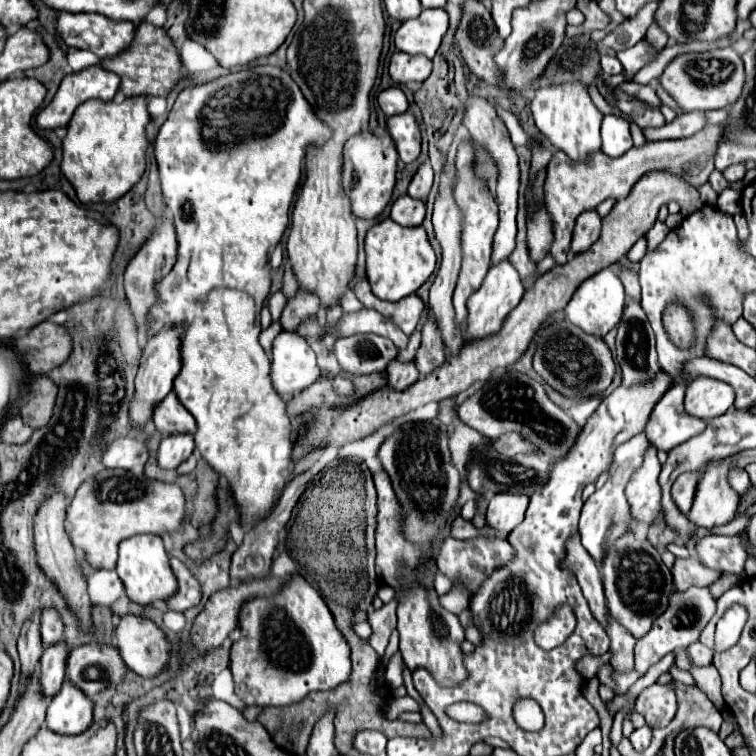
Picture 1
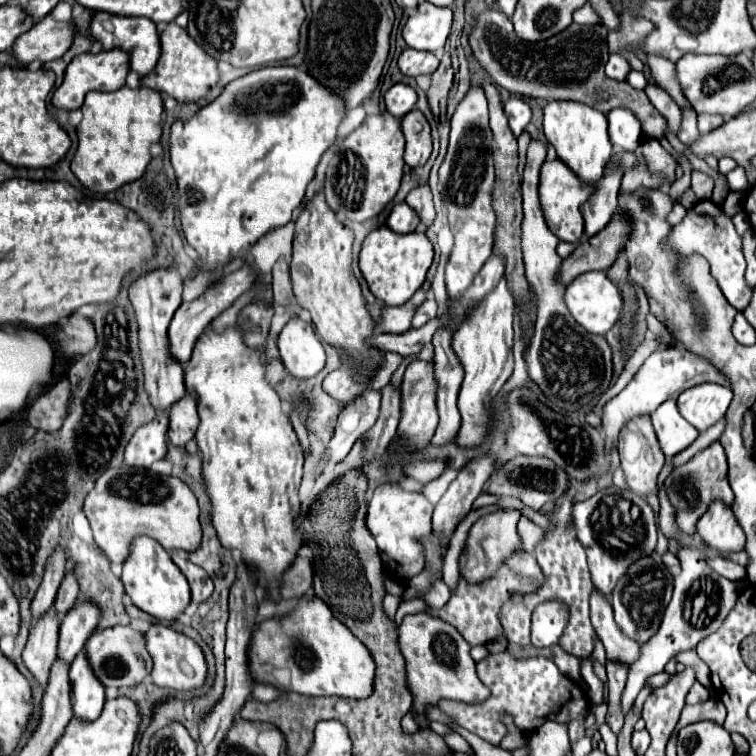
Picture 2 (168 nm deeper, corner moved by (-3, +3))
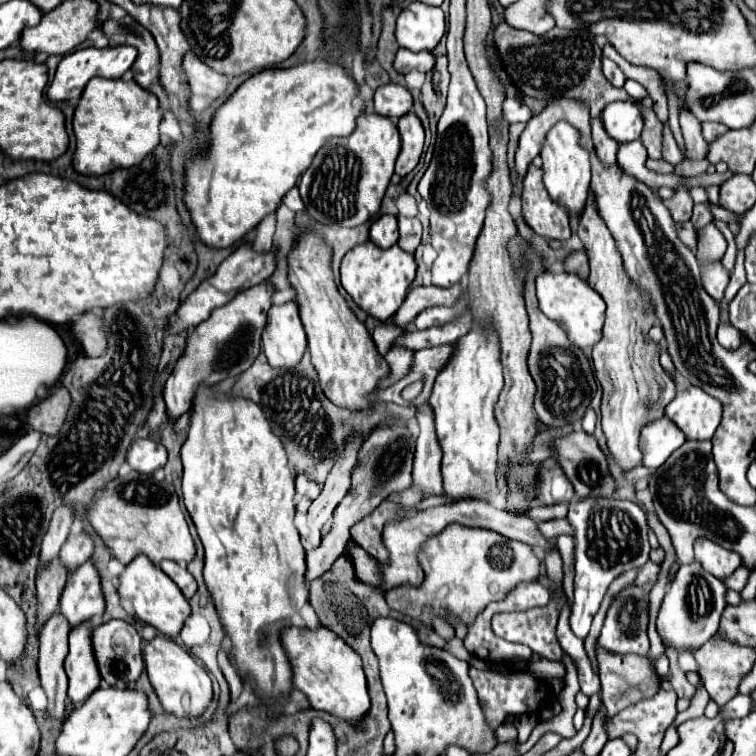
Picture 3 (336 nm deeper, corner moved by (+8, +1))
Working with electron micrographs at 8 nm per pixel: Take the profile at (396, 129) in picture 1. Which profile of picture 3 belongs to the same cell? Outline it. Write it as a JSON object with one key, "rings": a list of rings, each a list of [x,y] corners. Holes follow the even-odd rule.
{"rings":[[[406,113],[398,121],[398,131],[402,139],[402,151],[396,161],[396,173],[400,177],[408,175],[420,161],[424,149],[424,127],[414,113]]]}

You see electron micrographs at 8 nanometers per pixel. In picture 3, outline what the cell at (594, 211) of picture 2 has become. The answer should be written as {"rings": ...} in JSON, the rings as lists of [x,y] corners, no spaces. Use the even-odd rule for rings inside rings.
{"rings":[[[594,119],[592,123],[592,141],[594,141],[596,155],[600,157],[600,161],[604,161],[604,165],[616,165],[618,143],[612,141],[612,137],[606,133],[602,119]]]}

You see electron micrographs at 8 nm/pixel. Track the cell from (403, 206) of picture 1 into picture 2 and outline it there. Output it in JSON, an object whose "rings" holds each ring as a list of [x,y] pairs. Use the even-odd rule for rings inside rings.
{"rings":[[[405,201],[403,203],[397,203],[387,219],[387,225],[391,229],[395,229],[397,233],[411,233],[419,227],[419,215],[415,213],[415,209],[411,209]]]}

